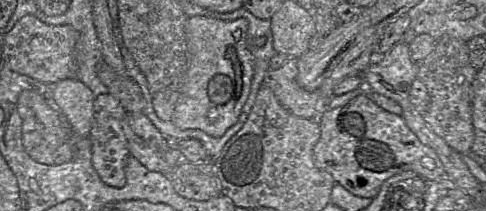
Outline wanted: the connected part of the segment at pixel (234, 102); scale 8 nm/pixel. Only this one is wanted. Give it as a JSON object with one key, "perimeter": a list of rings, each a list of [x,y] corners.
{"perimeter":[[[193,16],[186,21],[189,68],[181,86],[172,122],[181,130],[200,129],[212,137],[221,137],[239,119],[250,92],[254,75],[254,57],[247,44],[249,23],[244,18],[234,21]]]}

